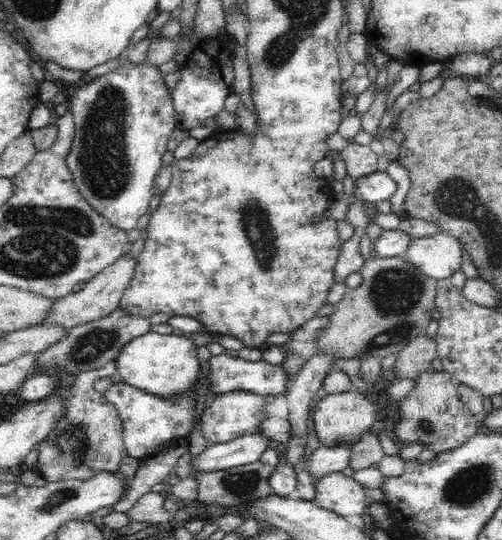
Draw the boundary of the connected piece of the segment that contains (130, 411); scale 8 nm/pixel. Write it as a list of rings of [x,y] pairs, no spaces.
[[[124,382],[112,384],[104,395],[121,418],[125,455],[141,461],[159,454],[165,447],[171,447],[179,437],[188,435],[194,425],[197,403],[205,395],[205,383],[197,383],[195,389],[173,399],[156,397]]]

